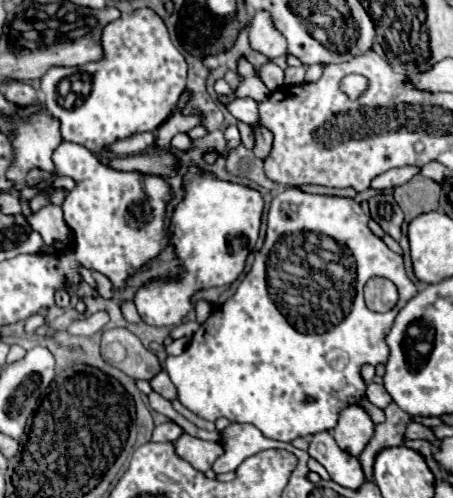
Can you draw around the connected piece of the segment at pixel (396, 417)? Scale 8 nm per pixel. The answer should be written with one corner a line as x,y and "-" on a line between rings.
390,403
384,409
384,413
386,413
386,423
376,425
376,433
374,433
372,441
366,445
366,449
358,457
368,481
372,481
372,465
374,465
376,455
386,447
404,445
404,431
406,431
408,423
412,421
412,417
408,413
404,413
396,403

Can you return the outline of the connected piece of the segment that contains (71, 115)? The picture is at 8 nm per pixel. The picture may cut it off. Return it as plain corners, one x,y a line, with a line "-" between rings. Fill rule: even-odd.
138,9
106,25
102,45
104,61
84,67
52,67
40,85
48,111
62,123
60,131
64,141
84,145
92,153
102,153
106,145
134,133
156,131
170,113
174,113
186,85
186,61
172,45
164,21
152,9
-
74,73
92,75
92,93
84,99
76,99
76,103
66,109
58,95
58,83

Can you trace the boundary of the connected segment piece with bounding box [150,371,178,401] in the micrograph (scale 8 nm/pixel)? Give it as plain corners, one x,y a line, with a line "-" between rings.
160,371
160,373
150,381
150,385
152,385
152,389
154,389
156,393
160,393
160,395
162,395
164,399
168,399
168,401
174,401
174,399
178,397
176,387
172,385
172,381
170,381
170,377
168,377
166,371

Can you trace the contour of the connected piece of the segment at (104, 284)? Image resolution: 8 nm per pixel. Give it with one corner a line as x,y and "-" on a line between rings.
94,273
92,279
96,281
96,287
98,287
100,297
102,299
112,299
112,283
106,277
100,277
100,273

